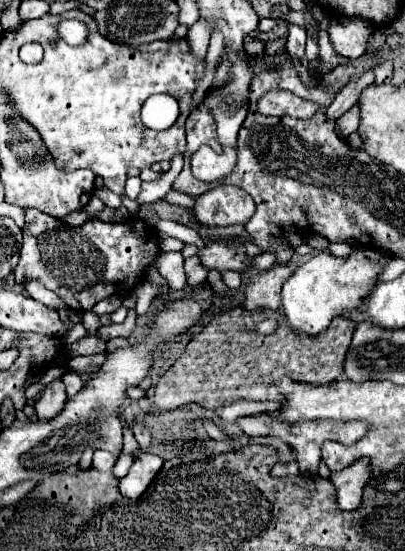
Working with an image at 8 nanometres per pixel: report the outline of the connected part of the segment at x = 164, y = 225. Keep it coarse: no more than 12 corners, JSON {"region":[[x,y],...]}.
{"region":[[160,219],[156,229],[161,239],[188,237],[199,250],[205,246],[195,230],[171,220]]}

